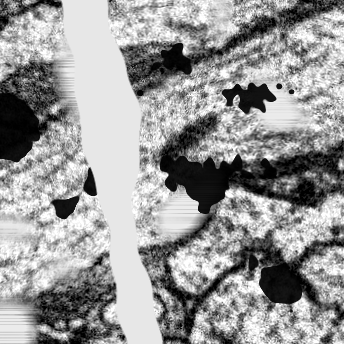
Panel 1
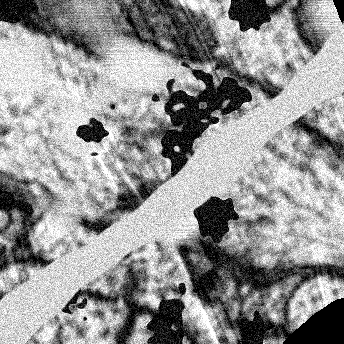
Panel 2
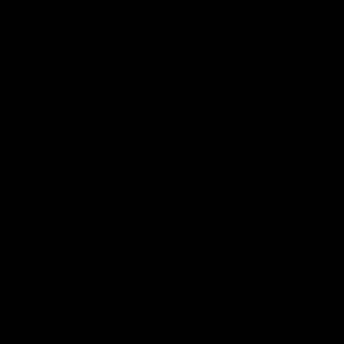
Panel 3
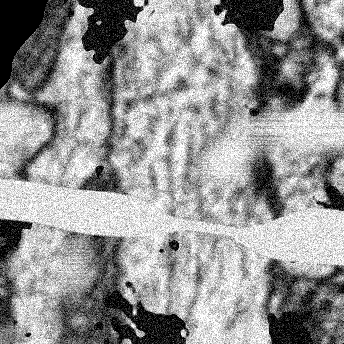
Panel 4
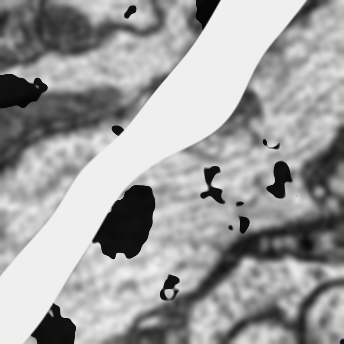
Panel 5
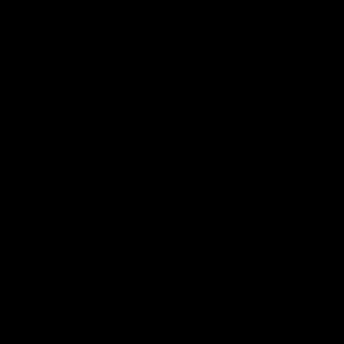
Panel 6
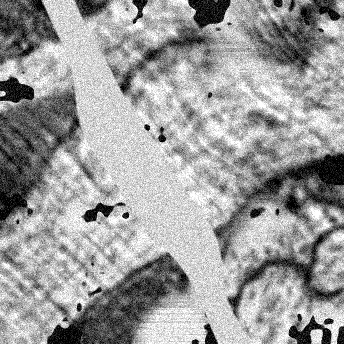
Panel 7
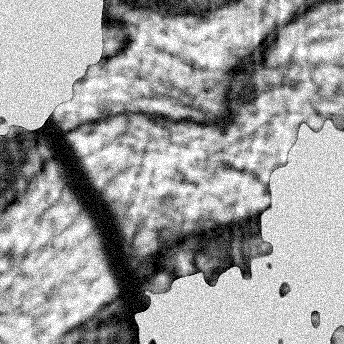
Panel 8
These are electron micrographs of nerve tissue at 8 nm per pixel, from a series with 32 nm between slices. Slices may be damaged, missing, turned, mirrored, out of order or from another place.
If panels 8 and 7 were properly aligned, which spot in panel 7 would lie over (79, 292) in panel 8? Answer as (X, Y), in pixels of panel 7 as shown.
(106, 264)

